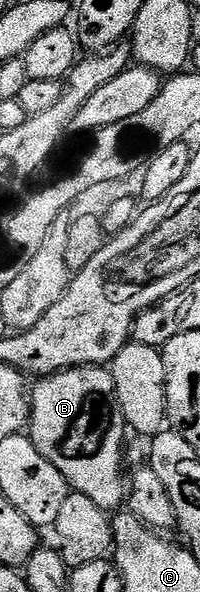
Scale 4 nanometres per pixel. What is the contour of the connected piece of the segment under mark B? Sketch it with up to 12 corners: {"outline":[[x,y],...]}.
{"outline":[[110,367],[29,392],[33,446],[108,514],[129,496]]}

